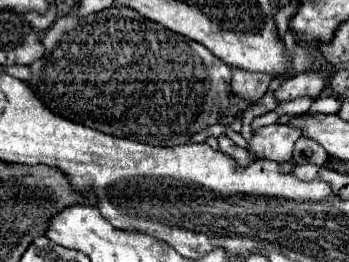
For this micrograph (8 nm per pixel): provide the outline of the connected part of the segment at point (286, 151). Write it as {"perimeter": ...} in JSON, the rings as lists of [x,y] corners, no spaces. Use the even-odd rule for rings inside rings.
{"perimeter":[[[279,123],[267,125],[253,131],[247,149],[257,159],[271,159],[277,163],[287,163],[291,161],[293,143],[299,139],[299,135],[301,133],[289,125],[279,125]]]}

